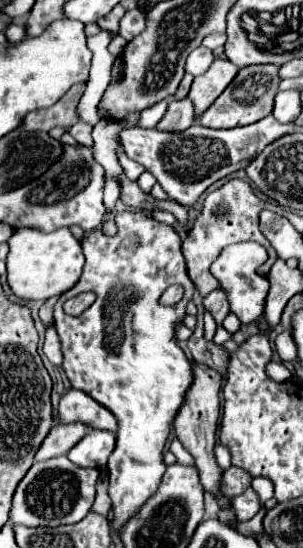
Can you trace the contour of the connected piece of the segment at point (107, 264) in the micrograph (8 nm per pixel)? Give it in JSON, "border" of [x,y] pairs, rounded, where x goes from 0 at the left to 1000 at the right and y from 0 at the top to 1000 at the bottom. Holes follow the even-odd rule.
{"border":[[[416,383],[383,391],[383,416],[383,431],[343,431],[337,420],[304,420],[271,434],[284,467],[277,496],[264,504],[264,515],[238,529],[224,529],[224,536],[205,536],[191,544],[178,558],[178,599],[198,613],[211,646],[205,672],[231,693],[231,704],[304,723],[350,748],[363,748],[389,770],[389,781],[376,788],[383,818],[356,836],[376,967],[389,971],[403,967],[409,953],[462,927],[462,916],[475,916],[475,909],[488,909],[488,901],[502,901],[502,894],[515,894],[515,887],[528,883],[528,872],[548,858],[535,821],[561,792],[561,774],[587,755],[627,701],[640,697],[640,661],[620,657],[581,620],[581,595],[607,588],[614,558],[640,540],[640,518],[614,500],[607,471],[594,460],[601,438],[568,412],[535,409],[475,387]],[[561,518],[594,518],[614,529],[614,540],[587,558],[528,555],[528,540]],[[271,533],[310,533],[317,551],[264,577],[224,577],[205,566],[205,555]],[[403,573],[436,573],[436,588],[416,599],[403,591]]]}

